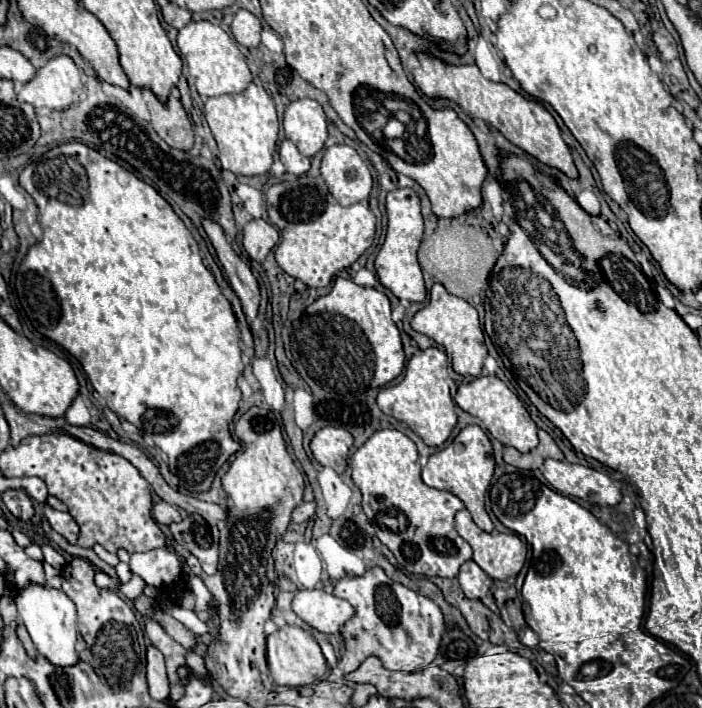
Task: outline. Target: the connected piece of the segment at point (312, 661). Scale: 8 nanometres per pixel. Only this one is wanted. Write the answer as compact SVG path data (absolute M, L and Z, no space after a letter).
M285 625L267 637L267 663L269 663L269 673L273 681L285 687L311 685L317 679L321 679L327 671L327 661L315 637L309 631L301 627L291 627L291 625Z

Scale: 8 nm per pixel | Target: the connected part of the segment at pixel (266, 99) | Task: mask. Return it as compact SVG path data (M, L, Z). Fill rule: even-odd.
M251 83L243 93L207 99L203 115L217 141L223 169L235 175L265 175L271 169L277 151L279 120L271 95L261 85Z

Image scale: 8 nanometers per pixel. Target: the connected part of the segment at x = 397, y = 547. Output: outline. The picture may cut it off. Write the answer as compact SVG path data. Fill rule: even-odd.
M381 429L375 431L351 457L353 469L353 483L363 493L363 511L371 525L379 531L375 535L389 551L395 555L397 563L409 571L411 575L425 575L425 577L457 577L459 567L473 557L471 545L455 531L455 513L465 509L463 501L453 493L431 489L421 479L421 465L415 443L397 429Z

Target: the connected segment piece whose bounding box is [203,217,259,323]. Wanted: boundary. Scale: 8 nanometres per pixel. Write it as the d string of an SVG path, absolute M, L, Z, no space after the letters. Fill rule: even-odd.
M203 217L203 229L217 251L217 257L225 269L225 275L227 275L233 291L239 295L239 299L243 303L247 321L251 323L253 317L257 315L257 307L259 307L259 285L257 285L251 269L235 255L231 245L225 241L225 233L219 223L215 223L211 217Z

